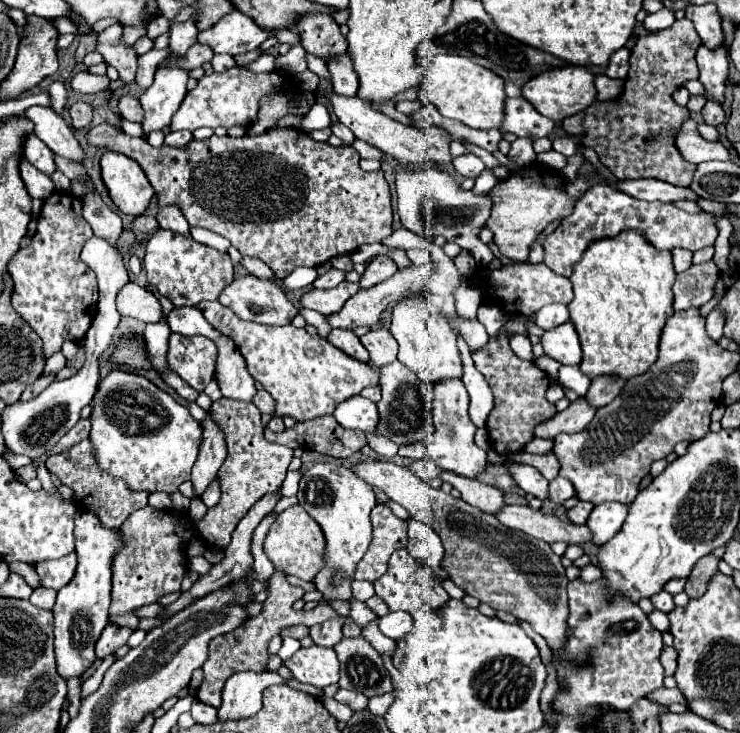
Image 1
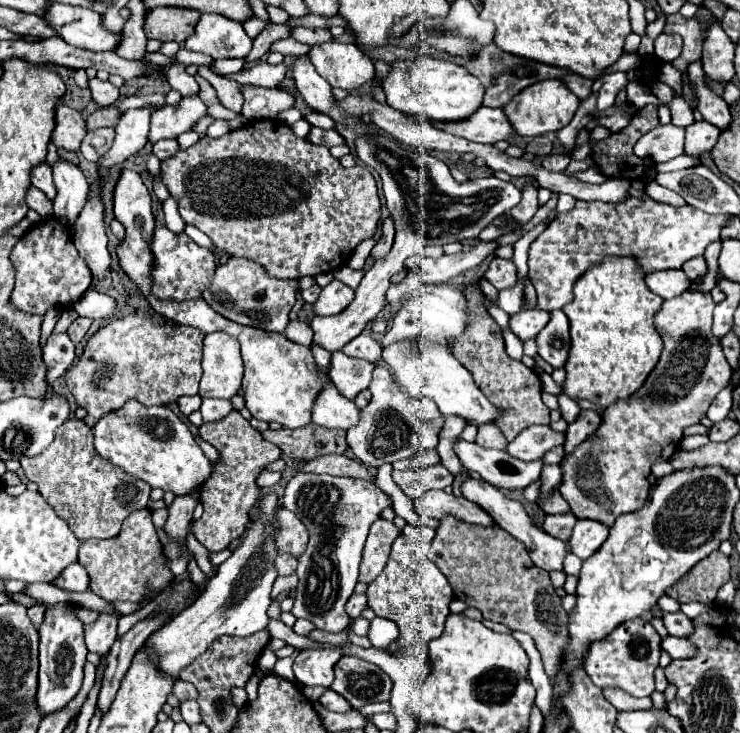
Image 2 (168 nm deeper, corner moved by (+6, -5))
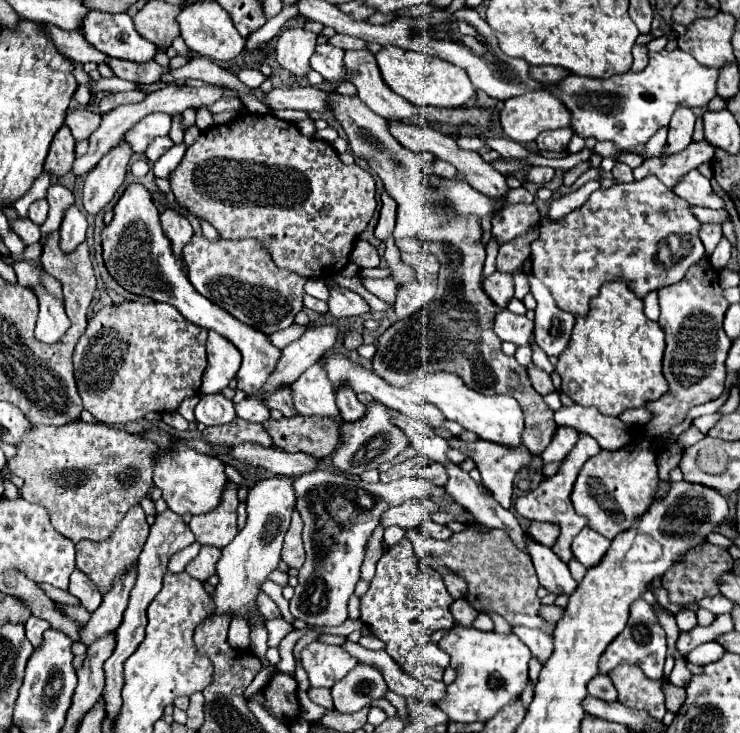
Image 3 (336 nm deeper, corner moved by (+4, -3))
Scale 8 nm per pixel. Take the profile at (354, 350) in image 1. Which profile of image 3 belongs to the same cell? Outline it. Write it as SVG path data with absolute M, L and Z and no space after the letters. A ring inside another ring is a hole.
M342 388L342 390L336 394L336 406L338 406L340 418L342 418L344 422L356 422L356 420L360 420L360 416L364 416L364 412L366 412L366 406L358 402L356 394L354 394L350 388Z

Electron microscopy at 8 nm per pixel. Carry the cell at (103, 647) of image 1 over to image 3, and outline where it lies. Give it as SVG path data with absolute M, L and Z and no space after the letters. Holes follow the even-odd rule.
M132 564L132 568L124 576L120 576L120 580L116 580L116 584L112 584L112 588L104 594L100 608L92 614L92 618L88 620L88 624L80 634L84 644L92 644L100 636L114 632L120 626L134 582L136 582L136 564Z

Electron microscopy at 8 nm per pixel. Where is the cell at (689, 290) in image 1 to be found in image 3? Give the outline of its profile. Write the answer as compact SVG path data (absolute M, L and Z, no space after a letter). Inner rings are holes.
M702 224L700 226L700 240L702 240L702 244L704 244L704 248L708 252L714 252L716 244L720 242L720 238L722 238L720 224Z

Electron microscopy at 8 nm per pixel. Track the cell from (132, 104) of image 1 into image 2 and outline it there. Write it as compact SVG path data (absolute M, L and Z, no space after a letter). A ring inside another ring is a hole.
M116 106L100 108L100 110L96 110L94 114L88 116L86 124L88 124L88 130L98 130L98 128L104 128L104 126L116 126L120 116L122 114L118 114L118 108Z

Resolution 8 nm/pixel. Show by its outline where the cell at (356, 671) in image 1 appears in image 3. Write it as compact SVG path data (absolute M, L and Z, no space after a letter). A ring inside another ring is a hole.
M358 664L332 688L334 708L344 714L354 714L368 706L374 698L382 698L388 686L382 674L368 664Z

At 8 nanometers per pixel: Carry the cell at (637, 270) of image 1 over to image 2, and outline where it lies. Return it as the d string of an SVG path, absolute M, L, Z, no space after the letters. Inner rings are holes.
M610 256L590 266L584 278L580 278L580 282L574 284L574 300L562 308L570 320L572 336L570 356L564 366L566 370L564 392L572 400L584 398L592 404L606 408L614 404L618 398L628 398L632 392L636 392L638 386L644 384L646 376L656 366L662 352L662 338L654 328L654 314L660 310L664 298L658 298L658 294L654 294L646 286L644 278L646 274L642 274L642 268L638 266L638 262L634 262L634 258Z

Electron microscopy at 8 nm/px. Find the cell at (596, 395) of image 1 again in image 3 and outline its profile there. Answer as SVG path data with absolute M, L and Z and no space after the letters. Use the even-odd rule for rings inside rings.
M580 434L580 440L578 444L572 448L572 452L562 460L562 468L556 476L544 480L536 490L530 490L526 496L518 498L516 500L516 510L518 514L522 514L524 518L528 520L538 520L538 522L550 522L550 524L558 524L560 526L560 536L556 540L556 544L552 546L552 552L562 560L562 562L570 562L572 560L572 552L570 552L570 544L574 540L574 536L588 524L588 520L584 520L584 516L576 514L576 510L572 508L572 502L570 502L570 492L572 492L572 486L574 486L574 480L582 468L582 464L596 456L596 452L600 452L600 446L598 442L588 436L588 434Z

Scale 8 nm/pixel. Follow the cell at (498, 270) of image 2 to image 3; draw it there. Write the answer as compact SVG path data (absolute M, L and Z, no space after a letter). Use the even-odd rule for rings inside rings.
M494 272L490 278L482 282L482 288L500 310L504 310L514 296L514 280L510 274Z

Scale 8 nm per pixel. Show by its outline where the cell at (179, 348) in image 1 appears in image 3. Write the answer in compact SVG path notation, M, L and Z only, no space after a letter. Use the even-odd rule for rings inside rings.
M122 302L100 308L88 320L88 328L80 336L72 354L78 394L84 402L84 410L112 426L140 420L148 412L176 412L184 398L196 396L200 390L206 368L206 336L206 328L198 328L184 320L184 316L180 316L180 312L170 304Z

